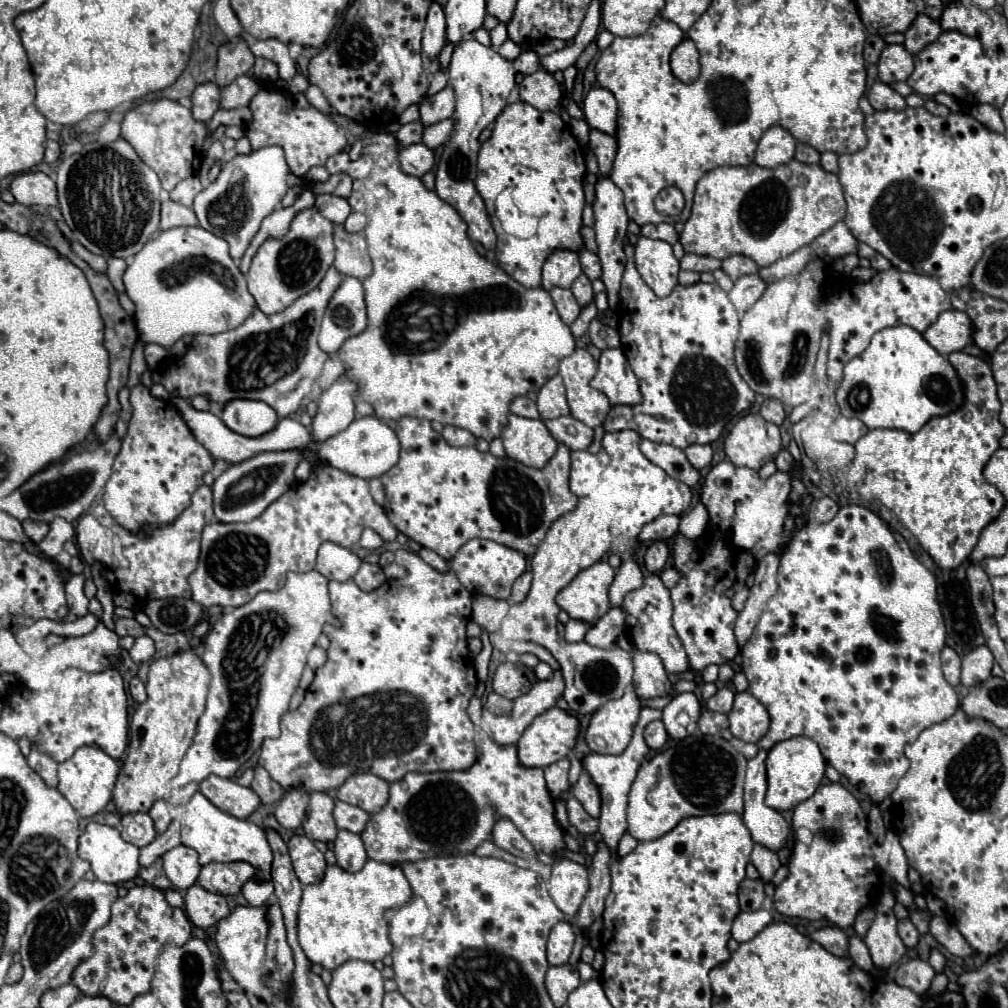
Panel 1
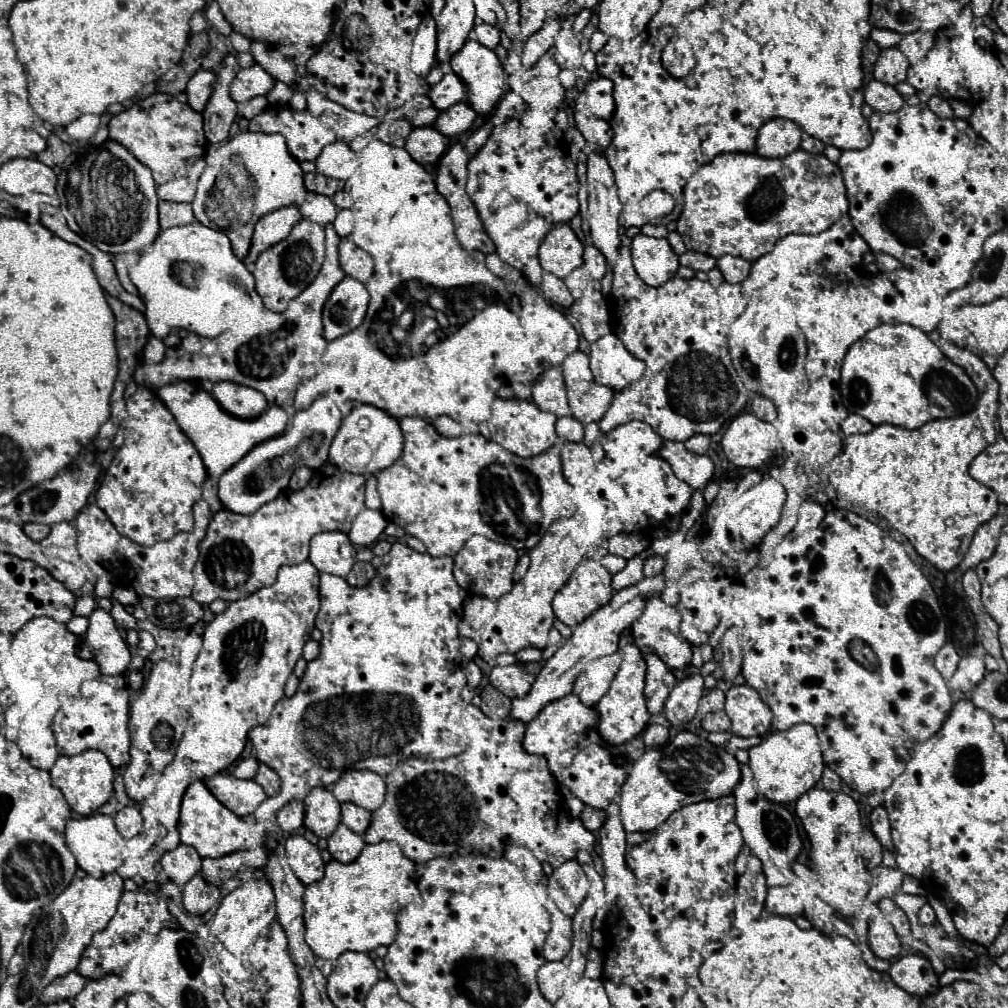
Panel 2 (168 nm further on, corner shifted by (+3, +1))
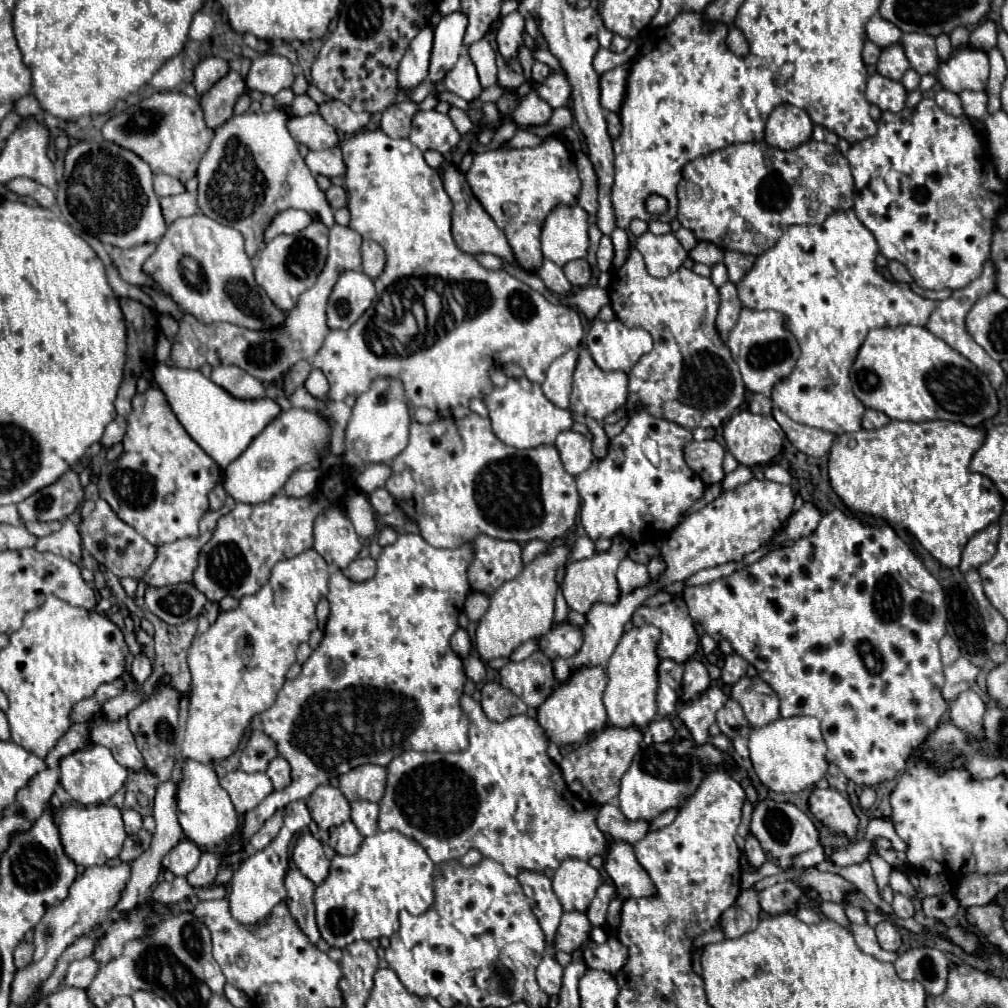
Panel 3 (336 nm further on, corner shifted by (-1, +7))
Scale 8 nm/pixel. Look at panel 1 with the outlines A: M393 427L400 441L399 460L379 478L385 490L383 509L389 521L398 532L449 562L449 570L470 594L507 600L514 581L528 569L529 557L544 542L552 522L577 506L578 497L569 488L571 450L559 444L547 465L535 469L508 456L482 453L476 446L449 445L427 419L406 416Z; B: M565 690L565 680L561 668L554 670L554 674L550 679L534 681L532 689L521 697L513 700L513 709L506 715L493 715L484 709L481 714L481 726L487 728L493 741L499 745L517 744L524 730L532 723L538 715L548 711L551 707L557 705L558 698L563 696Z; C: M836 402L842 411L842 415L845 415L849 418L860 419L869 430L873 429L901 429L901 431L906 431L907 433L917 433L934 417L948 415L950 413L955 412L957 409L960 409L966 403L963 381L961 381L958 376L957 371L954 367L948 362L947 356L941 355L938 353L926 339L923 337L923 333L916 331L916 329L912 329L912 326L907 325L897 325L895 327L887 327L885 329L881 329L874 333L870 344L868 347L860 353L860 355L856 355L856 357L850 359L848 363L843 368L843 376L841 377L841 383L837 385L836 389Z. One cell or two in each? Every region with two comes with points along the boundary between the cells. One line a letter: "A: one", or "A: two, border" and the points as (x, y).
A: two, border (528, 558), (520, 551), (495, 540), (475, 537), (470, 538), (449, 561)
B: one
C: one

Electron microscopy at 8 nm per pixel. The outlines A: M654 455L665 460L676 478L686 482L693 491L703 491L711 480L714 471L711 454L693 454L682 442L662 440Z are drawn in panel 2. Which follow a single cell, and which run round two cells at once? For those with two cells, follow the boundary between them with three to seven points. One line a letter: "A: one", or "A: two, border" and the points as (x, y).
A: one

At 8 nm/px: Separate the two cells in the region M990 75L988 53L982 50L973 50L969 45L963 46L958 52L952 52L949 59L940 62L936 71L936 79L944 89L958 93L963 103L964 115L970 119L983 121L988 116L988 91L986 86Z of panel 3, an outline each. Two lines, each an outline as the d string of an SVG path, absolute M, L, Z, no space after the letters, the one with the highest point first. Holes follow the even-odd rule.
M969 45L963 46L958 52L952 52L948 60L940 62L936 71L936 79L944 89L956 93L986 89L989 75L988 53L973 50Z
M963 90L958 93L963 103L964 115L983 121L988 116L988 91Z

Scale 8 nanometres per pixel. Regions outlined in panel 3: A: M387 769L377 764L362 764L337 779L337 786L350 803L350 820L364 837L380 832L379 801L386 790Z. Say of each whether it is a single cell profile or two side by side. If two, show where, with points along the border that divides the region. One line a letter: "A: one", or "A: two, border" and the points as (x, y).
A: two, border (350, 803), (357, 799), (365, 799), (377, 803)

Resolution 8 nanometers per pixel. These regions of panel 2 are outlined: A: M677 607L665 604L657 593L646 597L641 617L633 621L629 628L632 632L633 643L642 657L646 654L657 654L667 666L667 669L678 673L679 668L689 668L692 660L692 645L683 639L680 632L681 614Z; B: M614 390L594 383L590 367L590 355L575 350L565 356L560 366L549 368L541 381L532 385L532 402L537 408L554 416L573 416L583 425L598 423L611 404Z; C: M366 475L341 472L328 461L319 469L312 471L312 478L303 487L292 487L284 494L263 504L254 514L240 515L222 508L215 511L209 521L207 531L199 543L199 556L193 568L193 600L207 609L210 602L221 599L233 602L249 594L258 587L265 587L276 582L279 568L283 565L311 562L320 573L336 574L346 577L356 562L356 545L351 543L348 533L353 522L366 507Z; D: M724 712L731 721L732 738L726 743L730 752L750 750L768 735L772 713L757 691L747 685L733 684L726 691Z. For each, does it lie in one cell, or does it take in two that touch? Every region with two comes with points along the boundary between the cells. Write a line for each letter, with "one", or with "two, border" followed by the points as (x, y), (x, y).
A: one
B: two, border (560, 366), (565, 395), (572, 414)
C: two, border (347, 534), (340, 531), (321, 531), (317, 533), (310, 540), (308, 560)
D: two, border (733, 735), (748, 736), (763, 737)

